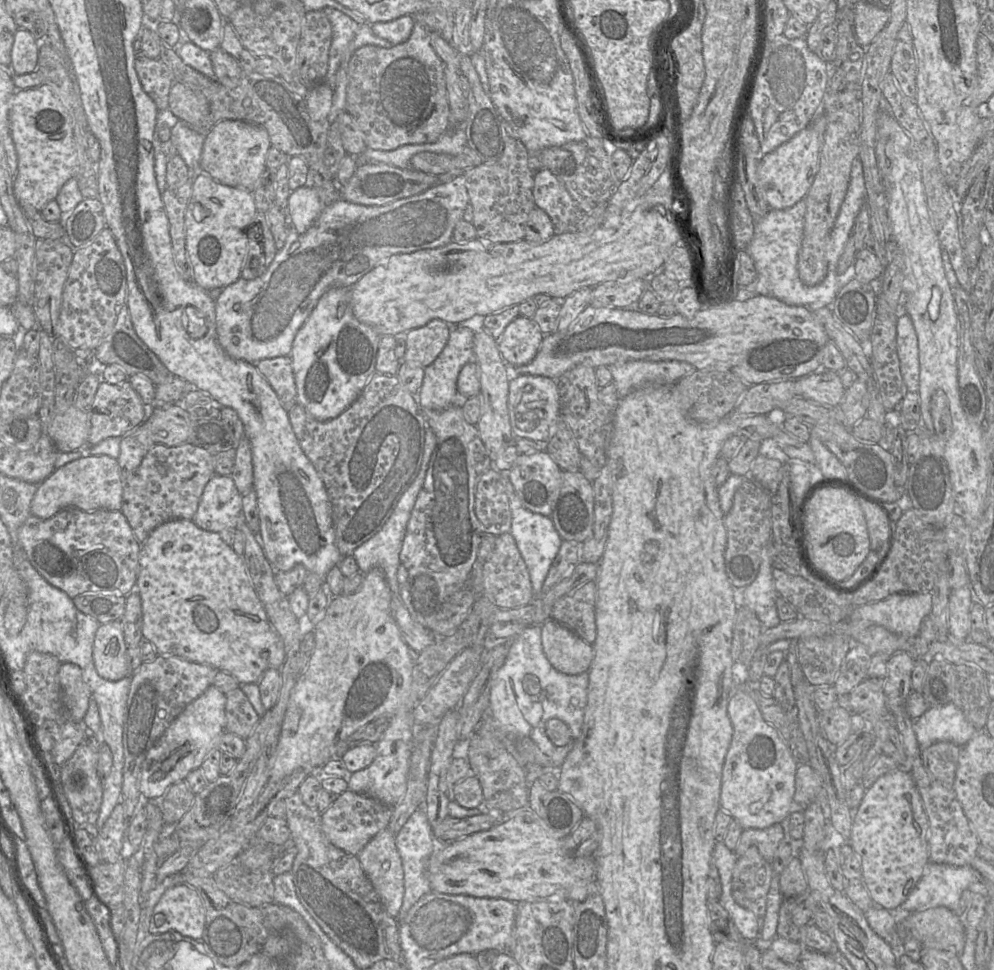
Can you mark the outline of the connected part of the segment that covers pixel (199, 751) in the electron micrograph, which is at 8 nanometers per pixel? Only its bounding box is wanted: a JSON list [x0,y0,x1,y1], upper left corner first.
[139,685,226,800]

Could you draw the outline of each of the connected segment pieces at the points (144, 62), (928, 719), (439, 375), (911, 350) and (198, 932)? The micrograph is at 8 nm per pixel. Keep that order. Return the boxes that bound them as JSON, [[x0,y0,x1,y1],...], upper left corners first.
[[135,51,174,111],[913,703,978,749],[417,327,474,410],[896,314,920,392],[149,884,205,940]]

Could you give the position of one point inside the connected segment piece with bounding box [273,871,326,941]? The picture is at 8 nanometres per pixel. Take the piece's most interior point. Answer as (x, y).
(285, 895)

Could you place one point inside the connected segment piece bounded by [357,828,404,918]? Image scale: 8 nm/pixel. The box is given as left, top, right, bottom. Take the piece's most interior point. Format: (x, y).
(380, 860)

